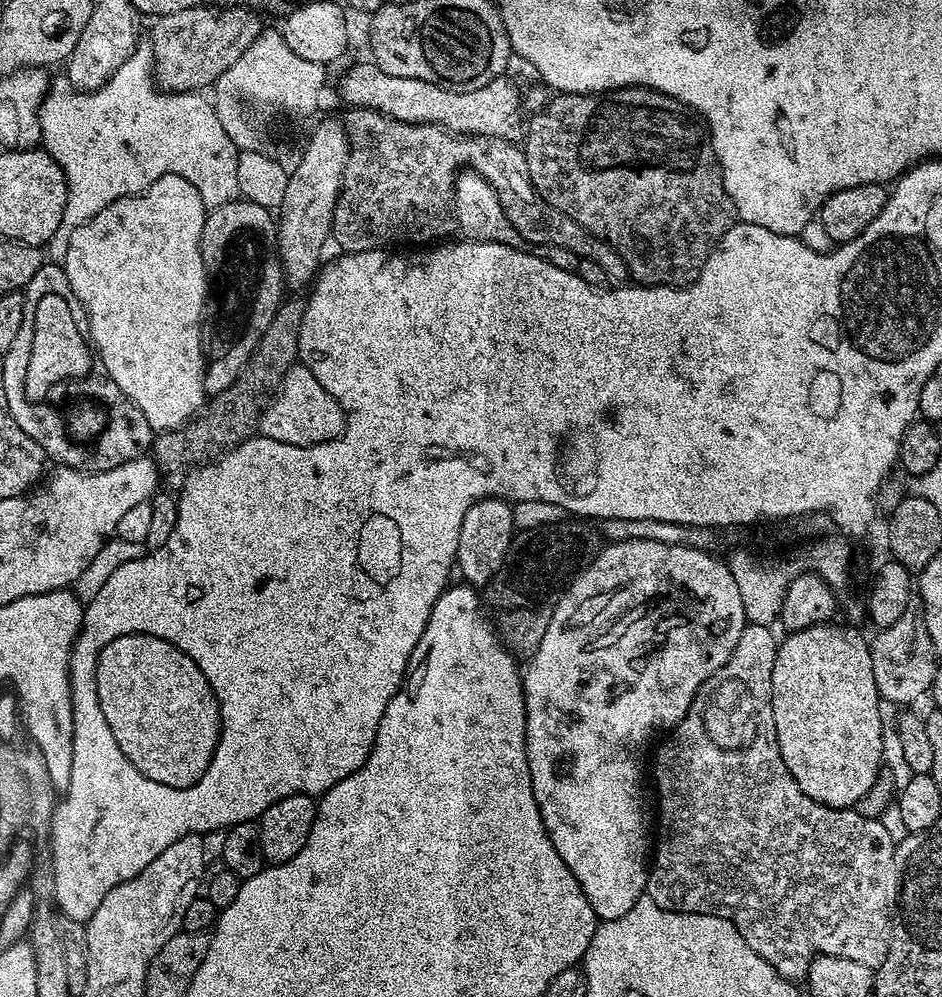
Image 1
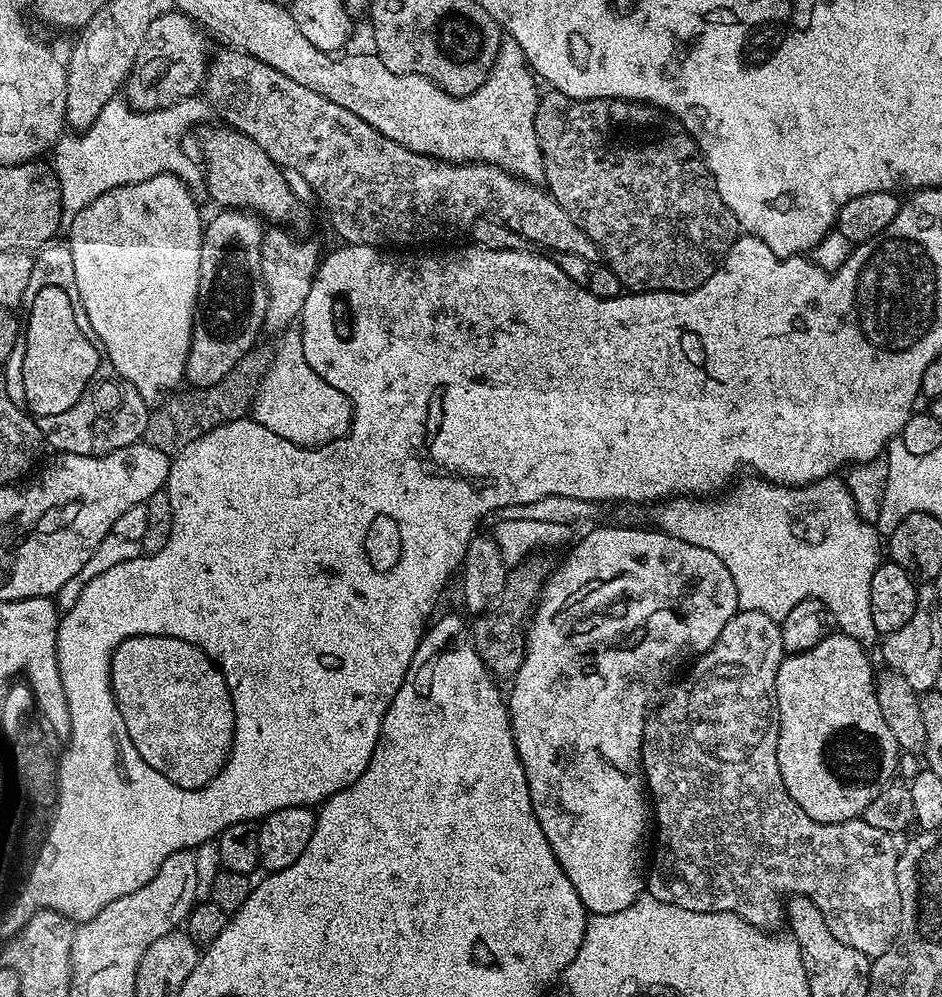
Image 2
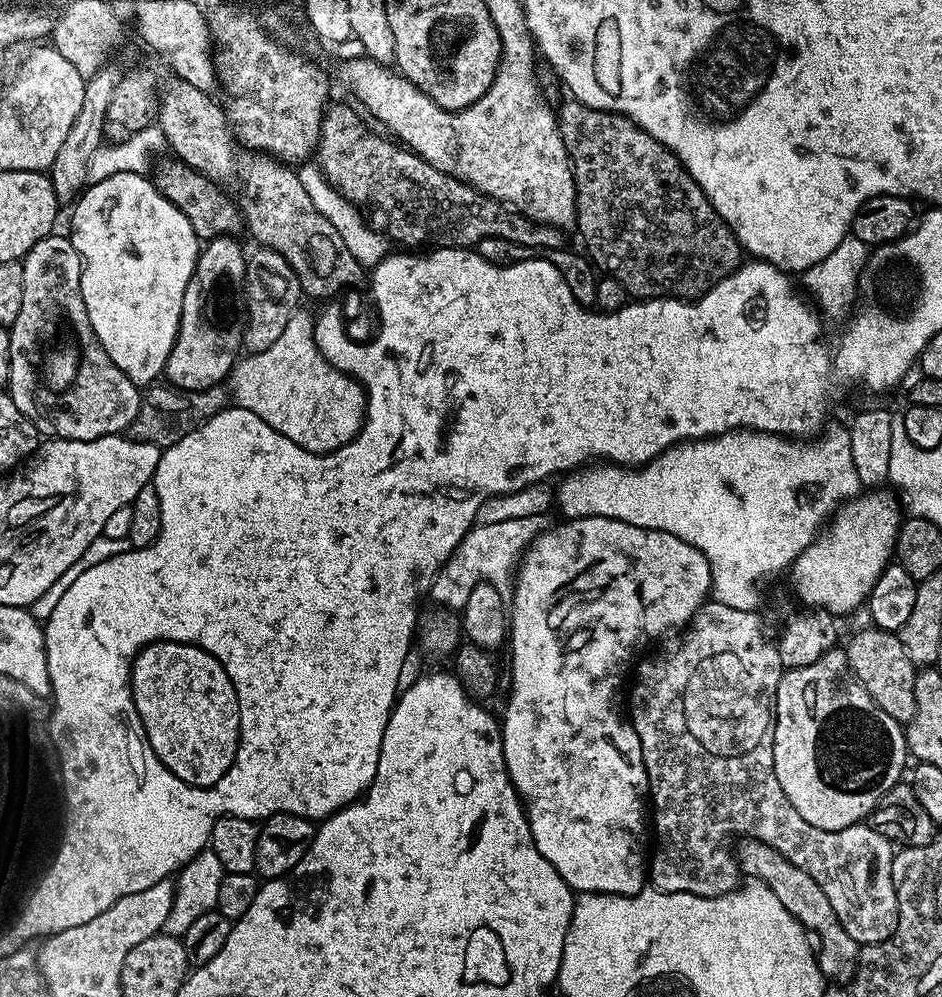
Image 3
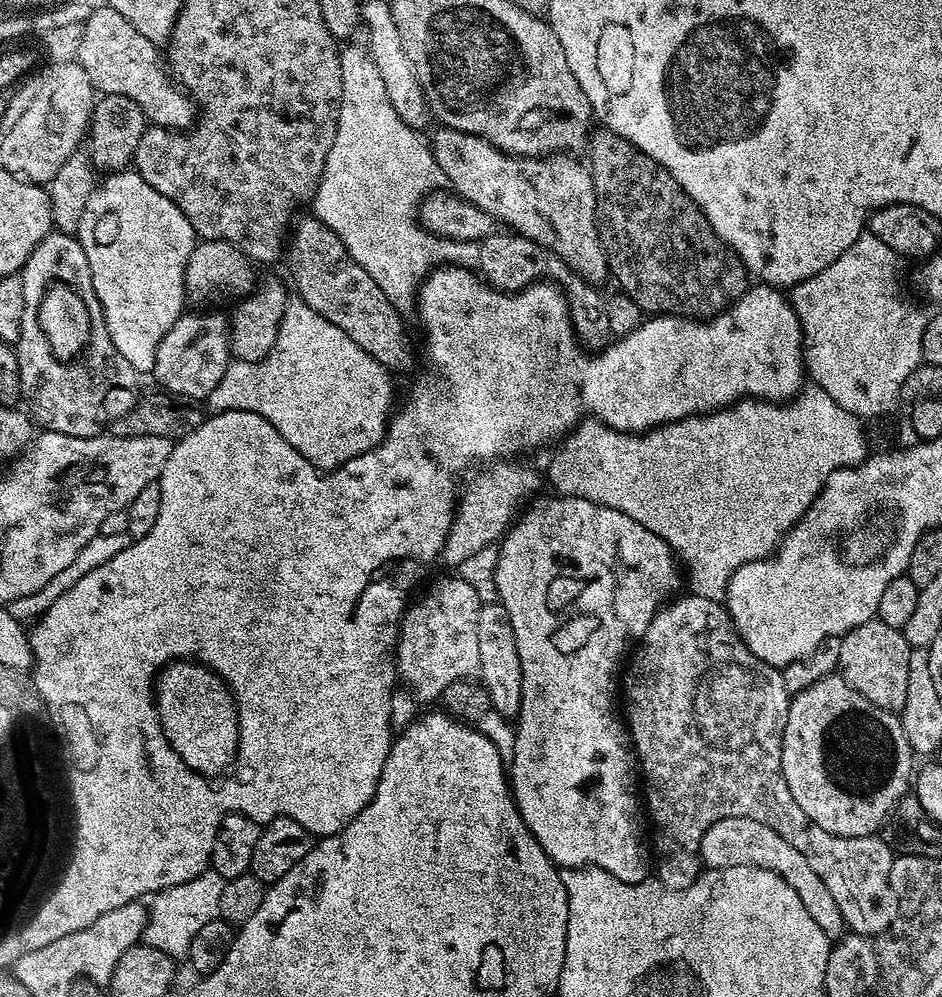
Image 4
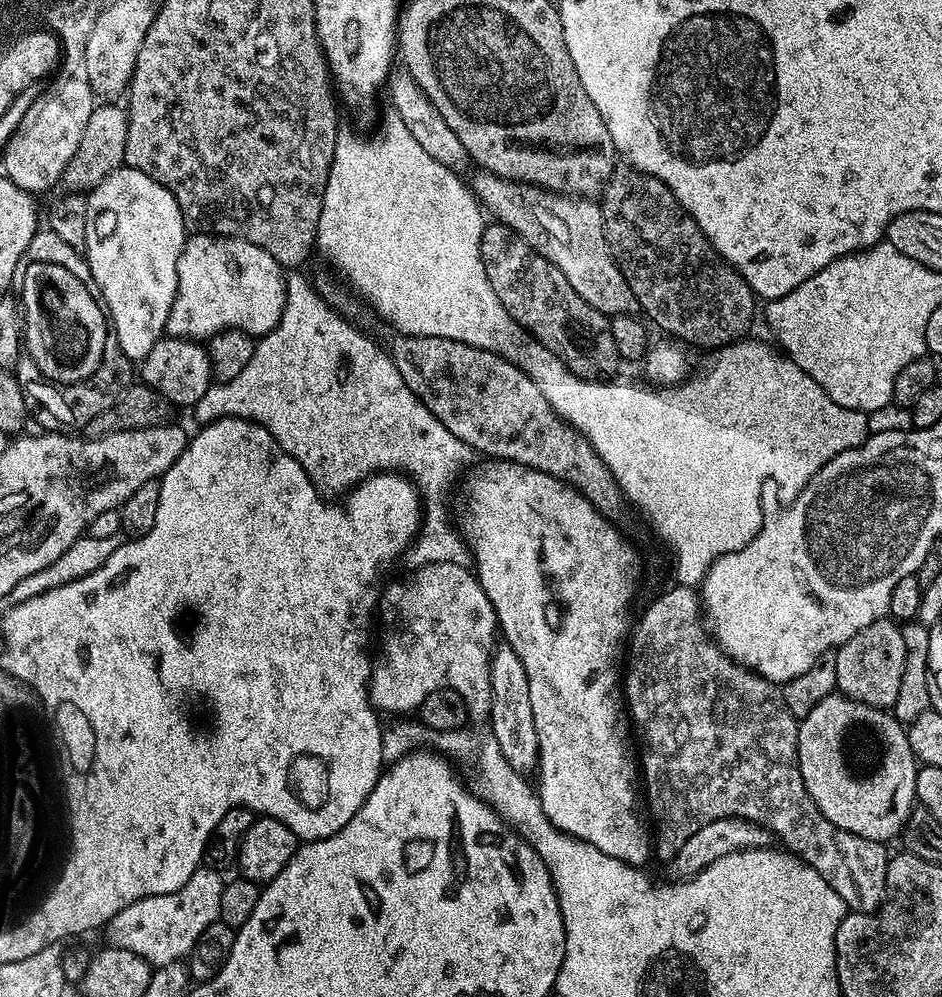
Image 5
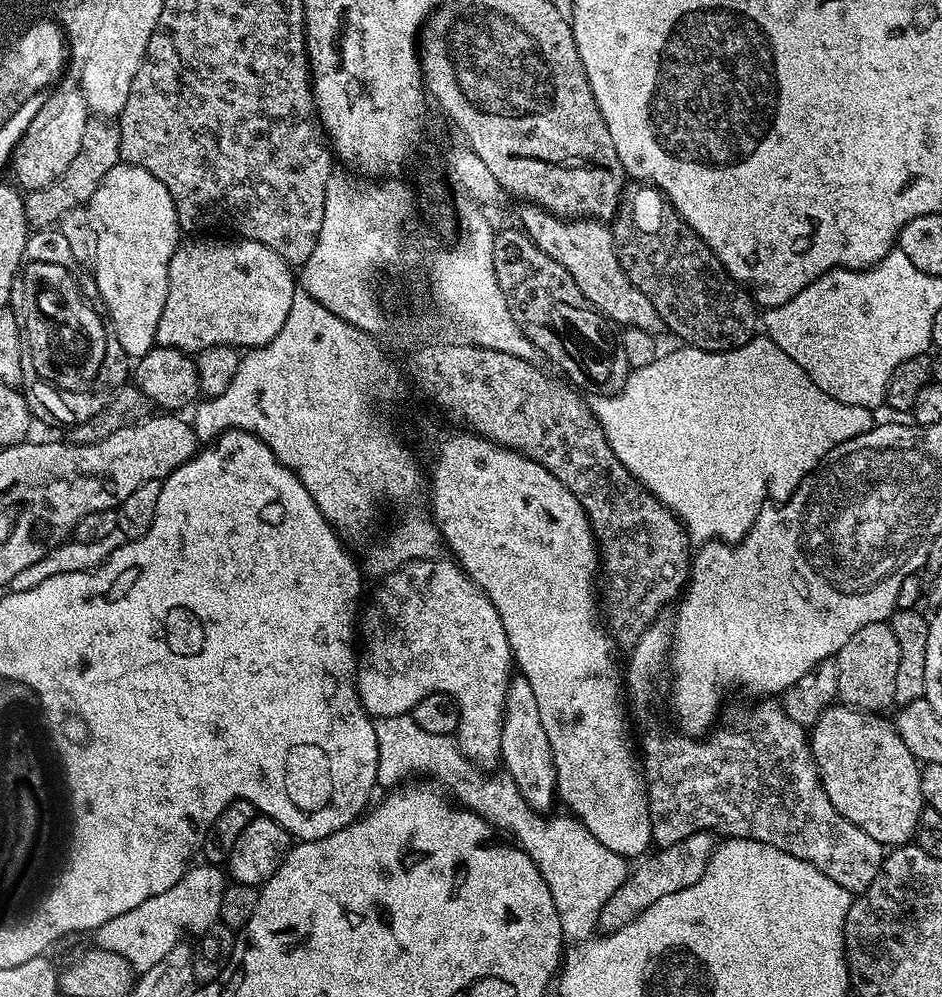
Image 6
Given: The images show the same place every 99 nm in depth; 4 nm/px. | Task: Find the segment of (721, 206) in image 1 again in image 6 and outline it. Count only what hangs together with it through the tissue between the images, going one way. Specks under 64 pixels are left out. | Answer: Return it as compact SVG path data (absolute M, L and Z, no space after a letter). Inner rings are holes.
M637 188L611 225L626 278L650 298L654 310L662 314L665 329L687 347L729 352L746 346L758 332L758 308L751 295L728 275L710 246L679 216L659 188Z

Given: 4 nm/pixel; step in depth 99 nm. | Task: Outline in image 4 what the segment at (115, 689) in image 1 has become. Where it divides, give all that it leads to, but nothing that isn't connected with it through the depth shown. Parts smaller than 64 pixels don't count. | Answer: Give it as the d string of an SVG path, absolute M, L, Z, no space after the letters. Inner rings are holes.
M172 661L157 675L154 699L164 737L188 768L213 778L223 775L235 763L240 733L235 697L211 668L196 661Z

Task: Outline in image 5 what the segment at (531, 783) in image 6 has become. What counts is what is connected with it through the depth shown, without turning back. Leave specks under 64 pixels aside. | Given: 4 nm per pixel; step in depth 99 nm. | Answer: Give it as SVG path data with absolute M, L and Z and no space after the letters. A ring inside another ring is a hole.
M506 642L497 643L492 649L490 686L490 727L494 738L498 738L498 746L502 746L502 754L506 754L506 760L514 766L514 770L531 773L531 768L533 771L537 767L540 755L538 730L534 730L534 710L530 706L530 682L526 678L526 666L522 666L522 658L518 658L518 654L514 654L514 650Z

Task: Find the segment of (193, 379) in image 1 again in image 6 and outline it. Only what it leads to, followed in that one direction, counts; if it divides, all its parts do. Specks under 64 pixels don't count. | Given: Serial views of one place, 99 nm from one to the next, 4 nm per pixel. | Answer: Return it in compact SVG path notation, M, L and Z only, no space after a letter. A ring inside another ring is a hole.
M121 162L113 166L106 178L102 178L98 190L94 190L86 207L92 216L96 235L94 273L96 272L96 288L100 291L98 300L105 304L107 317L114 322L114 332L128 357L145 356L156 344L158 318L162 318L162 306L166 306L170 258L178 247L176 204L166 186L162 186L162 182L154 178L154 174L150 174L145 168Z

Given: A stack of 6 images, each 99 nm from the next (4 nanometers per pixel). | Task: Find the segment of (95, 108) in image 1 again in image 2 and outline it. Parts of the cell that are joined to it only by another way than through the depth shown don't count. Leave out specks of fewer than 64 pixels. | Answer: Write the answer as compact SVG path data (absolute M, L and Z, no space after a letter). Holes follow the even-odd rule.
M124 98L106 102L106 106L102 106L102 114L98 114L98 118L94 118L90 127L83 129L79 134L65 134L56 143L54 171L62 190L62 206L64 207L64 213L60 215L61 225L71 226L74 218L83 208L90 206L90 202L94 202L94 198L102 198L102 194L106 194L106 190L146 182L155 176L177 176L193 193L207 193L208 183L205 180L204 168L197 161L195 164L184 153L183 148L184 135L195 124L202 123L207 116L210 116L209 105L200 98L189 98L169 108L153 112L137 112L136 109L129 106L127 99Z

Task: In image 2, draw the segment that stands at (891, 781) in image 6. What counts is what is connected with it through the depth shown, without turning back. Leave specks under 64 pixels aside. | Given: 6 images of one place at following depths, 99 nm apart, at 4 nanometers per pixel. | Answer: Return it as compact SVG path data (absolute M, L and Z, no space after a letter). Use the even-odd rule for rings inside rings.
M836 630L810 650L785 655L778 666L778 770L790 798L794 798L814 822L846 822L863 817L866 806L878 798L885 784L898 772L902 753L898 742L894 742L894 734L890 734L890 726L886 726L886 718L882 718L876 697L876 676L864 652L867 652L865 645Z

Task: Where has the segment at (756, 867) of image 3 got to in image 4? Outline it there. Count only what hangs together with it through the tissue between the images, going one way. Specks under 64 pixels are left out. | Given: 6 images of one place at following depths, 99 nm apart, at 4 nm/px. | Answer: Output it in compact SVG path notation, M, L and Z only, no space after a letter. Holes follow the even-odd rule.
M722 818L706 830L700 839L700 863L705 869L729 868L730 866L758 866L762 870L770 870L778 874L798 894L806 912L829 938L845 935L846 925L838 910L838 902L834 902L834 894L826 887L826 882L818 878L818 873L806 862L799 850L794 850L782 834L770 830L763 822L754 822L754 818Z

